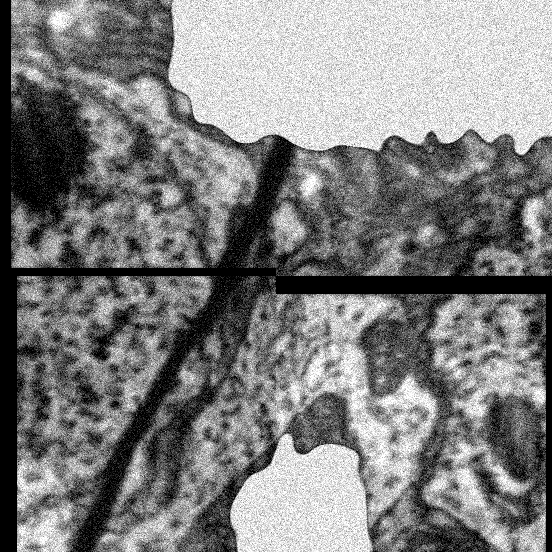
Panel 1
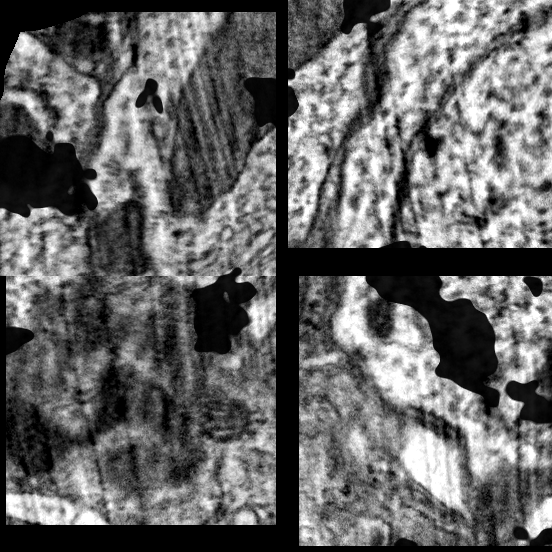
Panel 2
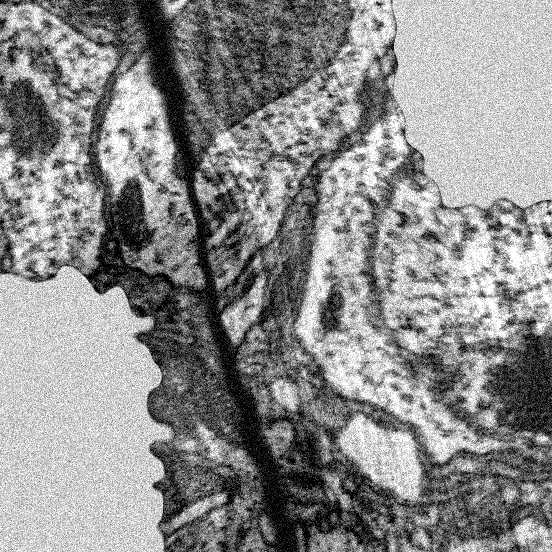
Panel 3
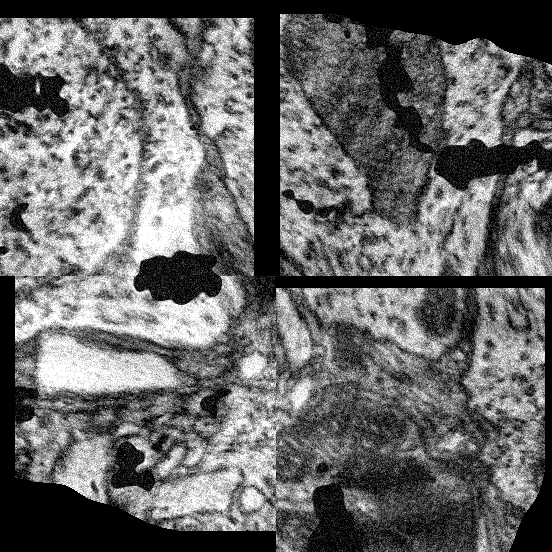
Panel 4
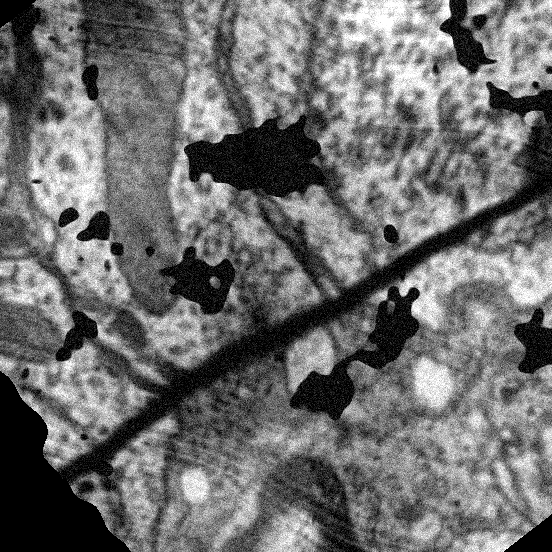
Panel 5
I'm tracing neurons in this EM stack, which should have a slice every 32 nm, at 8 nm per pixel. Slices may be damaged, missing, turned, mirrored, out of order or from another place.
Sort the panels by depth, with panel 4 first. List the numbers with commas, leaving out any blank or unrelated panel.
4, 3, 1, 2, 5

